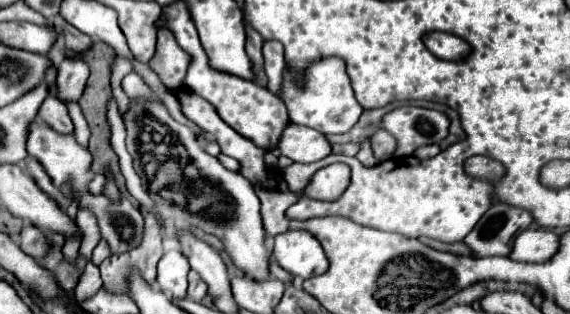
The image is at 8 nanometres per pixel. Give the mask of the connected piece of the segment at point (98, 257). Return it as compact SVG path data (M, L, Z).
M101 239L99 243L97 243L97 247L93 249L93 263L95 265L99 265L103 259L107 259L111 255L111 251L109 251L109 243L105 241L105 239Z

